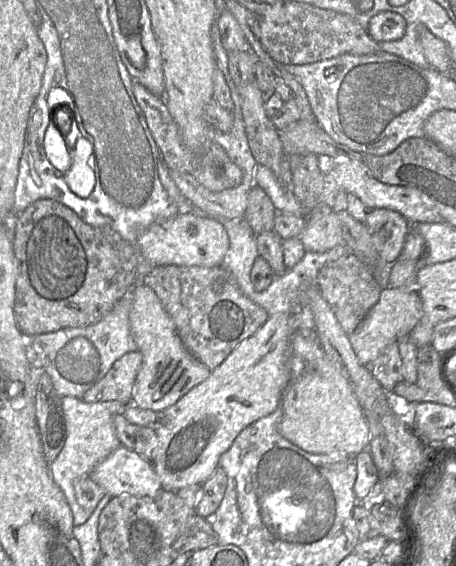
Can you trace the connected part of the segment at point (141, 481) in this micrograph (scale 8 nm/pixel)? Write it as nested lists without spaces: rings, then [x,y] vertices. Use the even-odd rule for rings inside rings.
[[[123,445],[95,466],[89,476],[112,496],[153,496],[163,489],[152,463]]]

